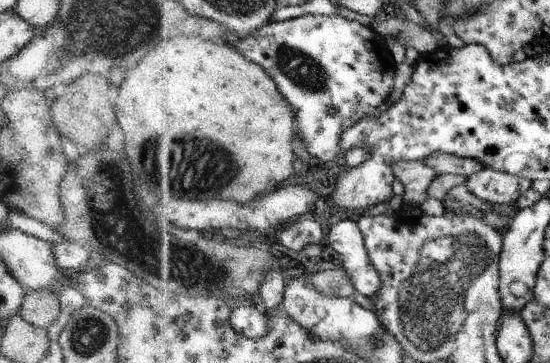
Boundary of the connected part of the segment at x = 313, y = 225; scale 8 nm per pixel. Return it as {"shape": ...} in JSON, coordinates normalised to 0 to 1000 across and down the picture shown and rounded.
{"shape":[[[549,595],[538,612],[531,612],[527,623],[513,628],[504,656],[524,683],[549,691],[562,672],[585,675],[593,645],[589,645],[585,617],[575,601]]]}

